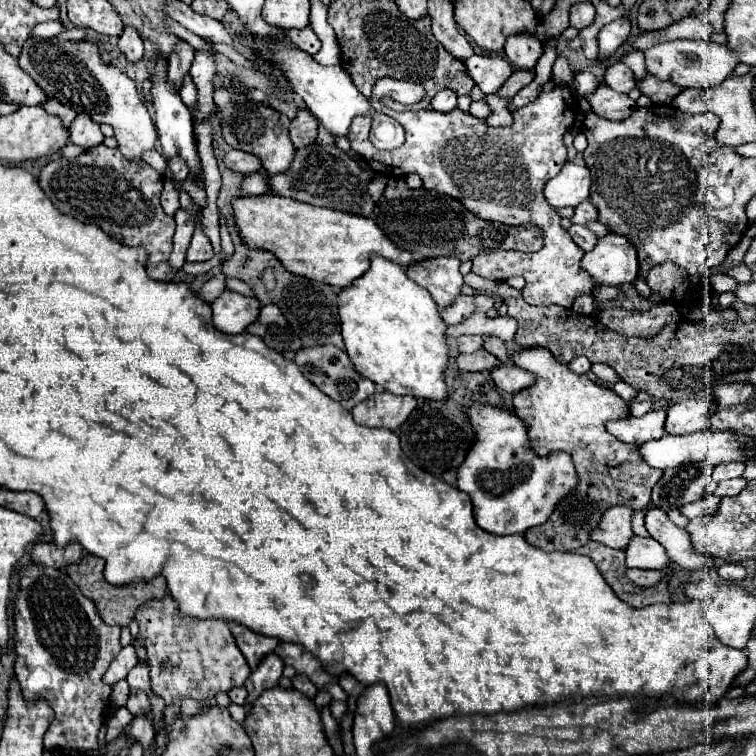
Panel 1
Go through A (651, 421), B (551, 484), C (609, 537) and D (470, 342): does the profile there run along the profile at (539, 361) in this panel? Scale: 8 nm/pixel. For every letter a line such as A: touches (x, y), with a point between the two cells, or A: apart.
A: touches (615, 436)
B: touches (543, 456)
C: touches (606, 511)
D: apart

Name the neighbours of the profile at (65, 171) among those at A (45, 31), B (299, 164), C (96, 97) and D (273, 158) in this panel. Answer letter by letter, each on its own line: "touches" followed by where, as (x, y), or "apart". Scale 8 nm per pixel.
A: apart
B: apart
C: touches (126, 157)
D: apart

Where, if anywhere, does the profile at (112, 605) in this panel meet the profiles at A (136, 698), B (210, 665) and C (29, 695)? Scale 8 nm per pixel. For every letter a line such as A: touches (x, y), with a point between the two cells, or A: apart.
A: apart
B: touches (147, 602)
C: touches (90, 599)

